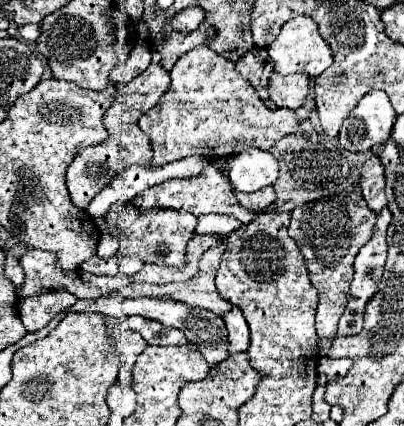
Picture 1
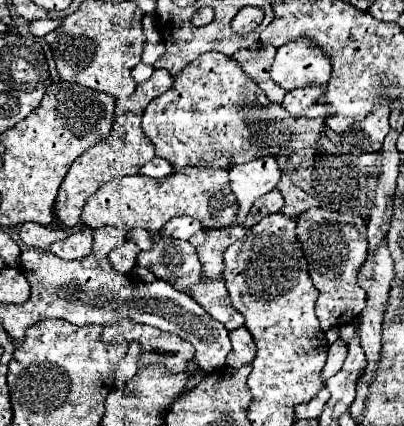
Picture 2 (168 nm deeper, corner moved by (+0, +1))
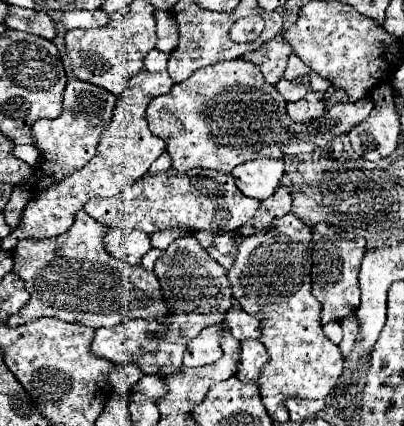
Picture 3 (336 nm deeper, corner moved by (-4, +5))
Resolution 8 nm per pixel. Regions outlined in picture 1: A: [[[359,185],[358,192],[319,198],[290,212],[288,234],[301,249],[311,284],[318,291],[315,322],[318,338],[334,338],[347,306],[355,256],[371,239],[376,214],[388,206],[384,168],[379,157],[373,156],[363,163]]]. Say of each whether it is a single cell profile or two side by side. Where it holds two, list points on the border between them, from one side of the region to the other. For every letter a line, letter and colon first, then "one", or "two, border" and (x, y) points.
A: two, border (360, 190), (366, 205), (376, 213)

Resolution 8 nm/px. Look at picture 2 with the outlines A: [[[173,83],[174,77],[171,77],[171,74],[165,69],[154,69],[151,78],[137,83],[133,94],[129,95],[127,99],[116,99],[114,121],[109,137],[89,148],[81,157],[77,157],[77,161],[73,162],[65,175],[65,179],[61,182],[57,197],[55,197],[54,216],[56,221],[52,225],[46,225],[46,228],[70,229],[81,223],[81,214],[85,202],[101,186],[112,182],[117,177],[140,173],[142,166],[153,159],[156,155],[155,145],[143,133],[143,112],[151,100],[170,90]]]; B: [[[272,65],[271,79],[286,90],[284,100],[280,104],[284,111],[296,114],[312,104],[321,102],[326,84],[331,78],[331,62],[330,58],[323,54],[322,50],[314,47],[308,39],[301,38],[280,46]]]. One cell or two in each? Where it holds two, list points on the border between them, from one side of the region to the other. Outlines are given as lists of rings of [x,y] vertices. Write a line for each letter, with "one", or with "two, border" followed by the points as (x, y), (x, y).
A: one
B: two, border (324, 88), (313, 84), (297, 87), (286, 92)

